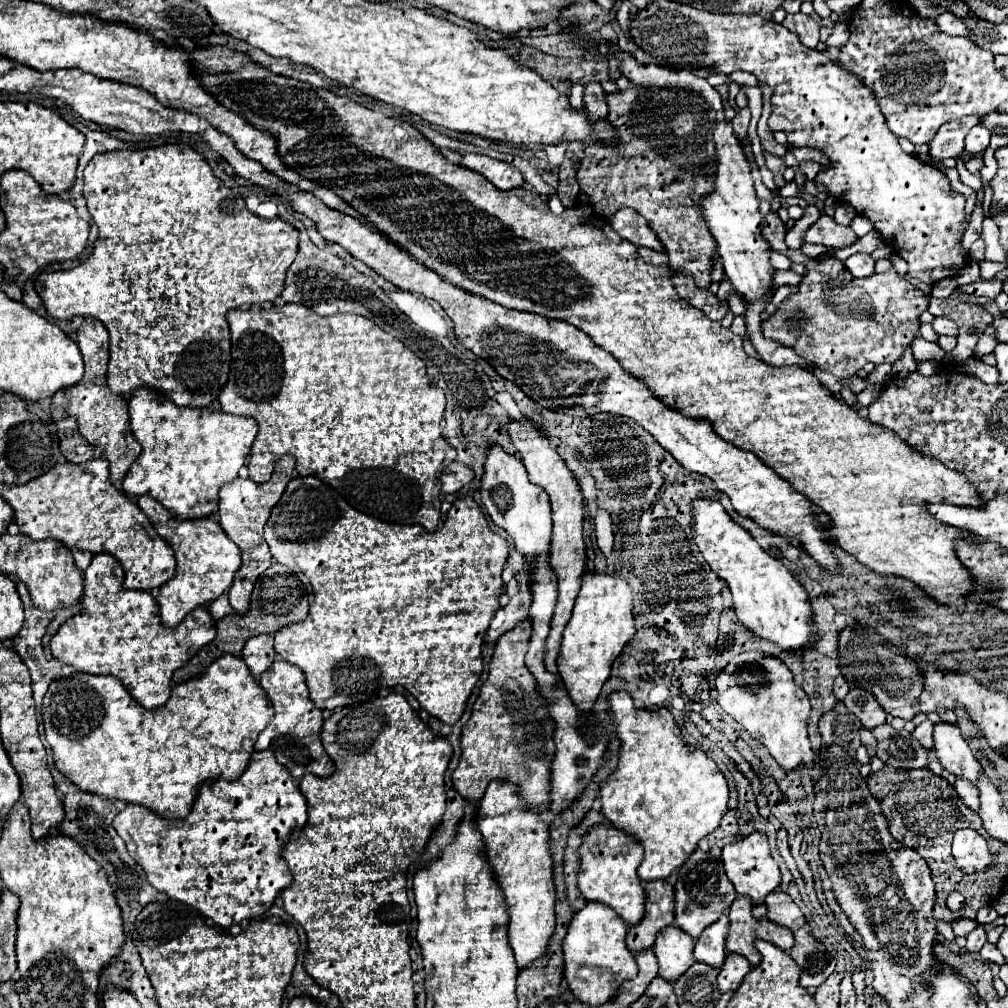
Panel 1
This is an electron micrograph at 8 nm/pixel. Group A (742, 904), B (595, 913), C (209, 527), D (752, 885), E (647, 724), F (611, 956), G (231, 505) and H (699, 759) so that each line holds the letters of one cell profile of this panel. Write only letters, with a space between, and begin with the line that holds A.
A
B F
C
D
E H
G

